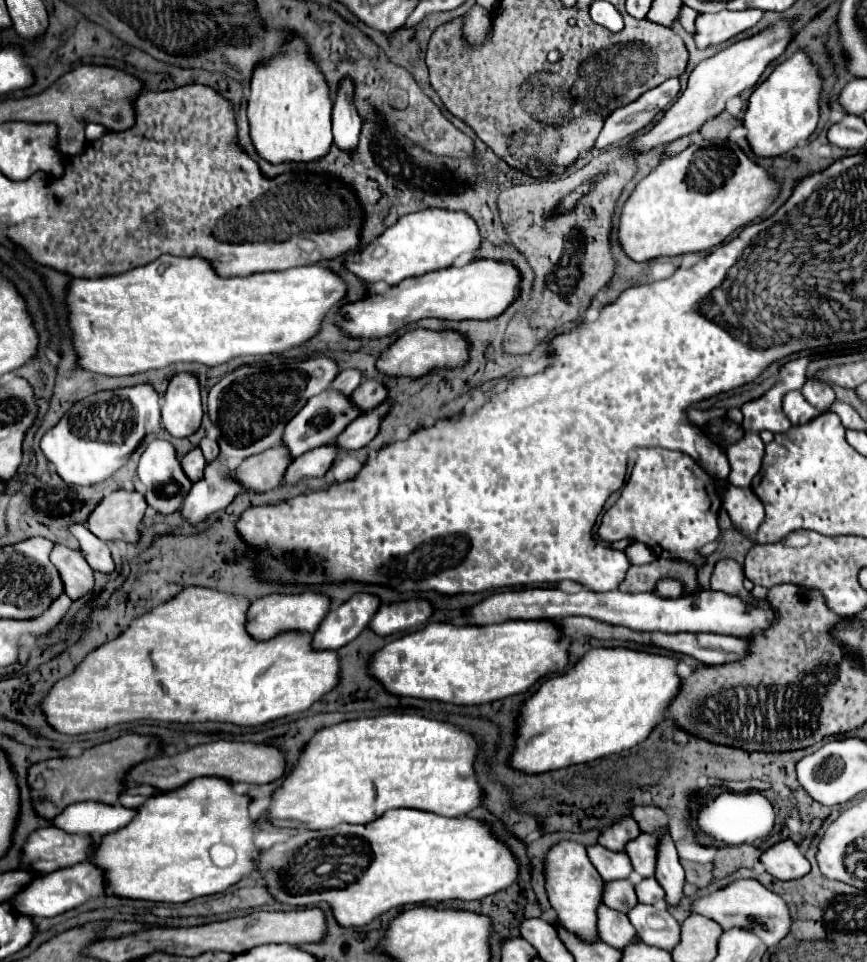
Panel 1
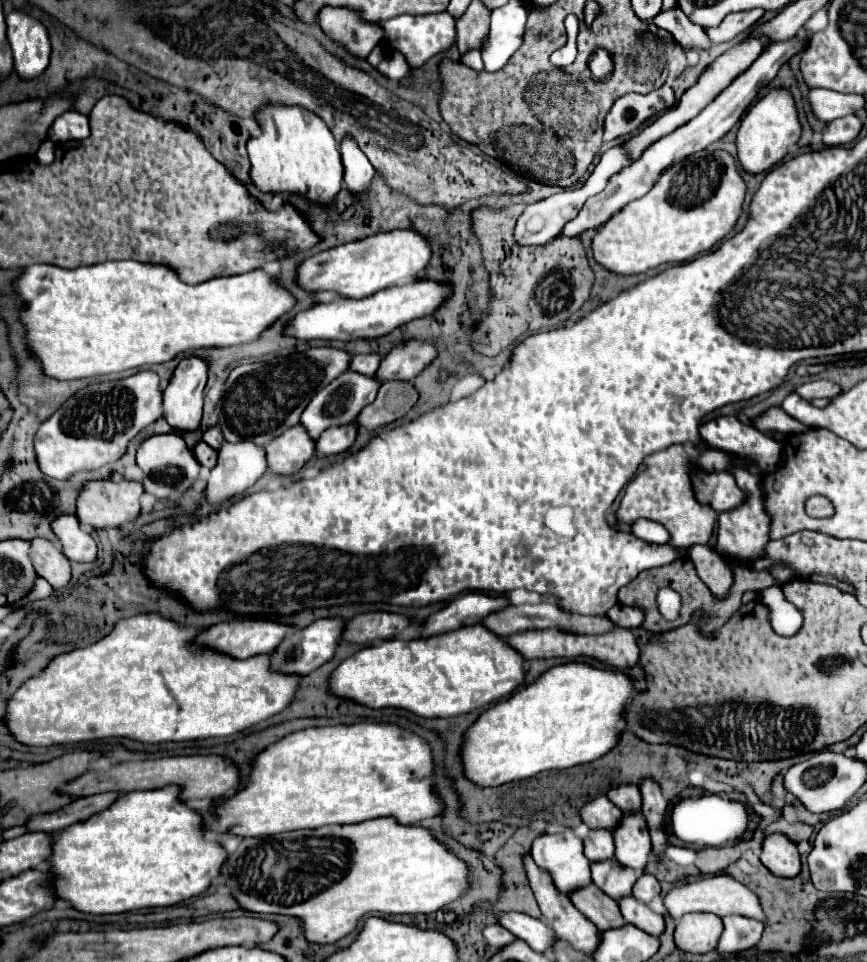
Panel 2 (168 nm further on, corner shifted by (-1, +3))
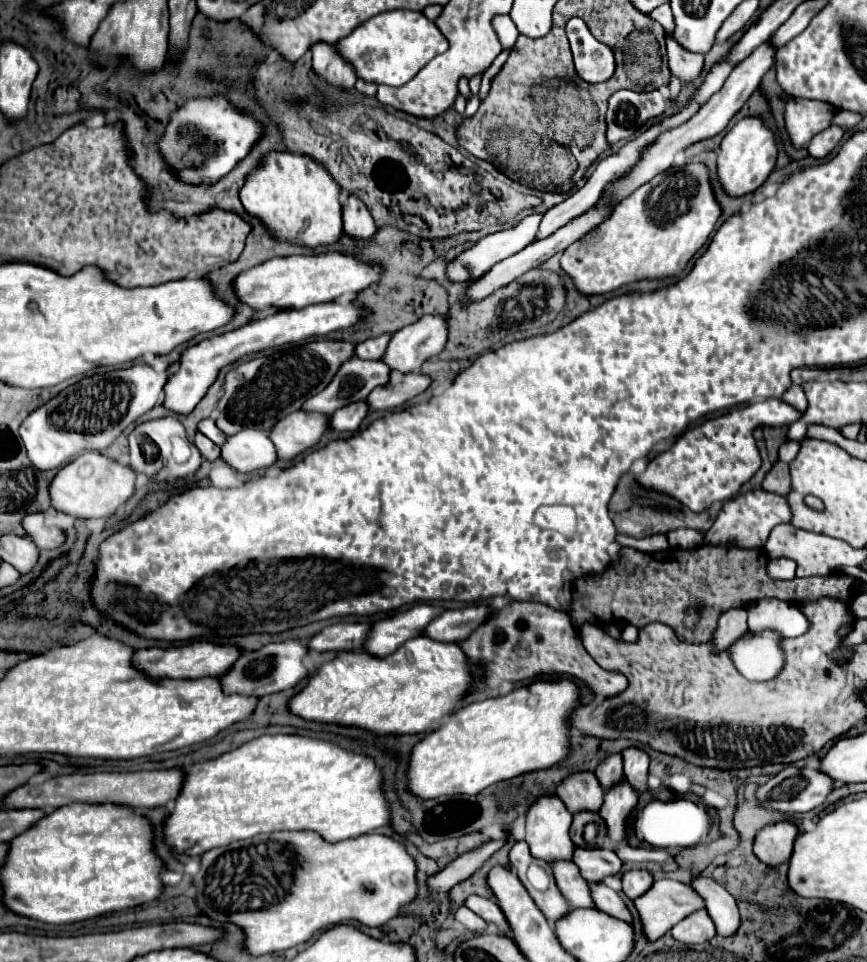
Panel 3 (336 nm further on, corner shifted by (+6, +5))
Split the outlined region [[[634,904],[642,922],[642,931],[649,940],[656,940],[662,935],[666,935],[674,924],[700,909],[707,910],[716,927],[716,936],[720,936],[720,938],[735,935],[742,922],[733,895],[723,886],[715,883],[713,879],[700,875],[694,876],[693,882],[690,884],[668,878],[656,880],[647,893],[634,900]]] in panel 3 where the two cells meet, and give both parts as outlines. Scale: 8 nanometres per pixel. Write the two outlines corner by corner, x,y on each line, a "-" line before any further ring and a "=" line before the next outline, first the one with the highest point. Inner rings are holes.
694,876
690,884
705,899
707,913
716,927
716,936
727,938
735,935
742,921
733,895
713,879
704,876
=
668,878
656,880
647,893
634,900
634,904
642,922
642,931
649,940
661,938
662,935
670,932
674,924
679,923
694,911
706,909
705,899
701,894
698,894
698,891
693,890
691,884

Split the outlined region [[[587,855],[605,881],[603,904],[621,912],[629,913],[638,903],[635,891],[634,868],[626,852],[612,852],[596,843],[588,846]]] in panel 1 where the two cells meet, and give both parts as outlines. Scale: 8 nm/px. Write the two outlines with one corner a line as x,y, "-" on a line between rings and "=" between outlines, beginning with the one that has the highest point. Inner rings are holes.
598,843
588,846
586,849
593,866
605,882
633,880
634,868
626,852
612,852
=
614,880
612,883
605,882
603,904
621,912
629,913
638,903
633,880

